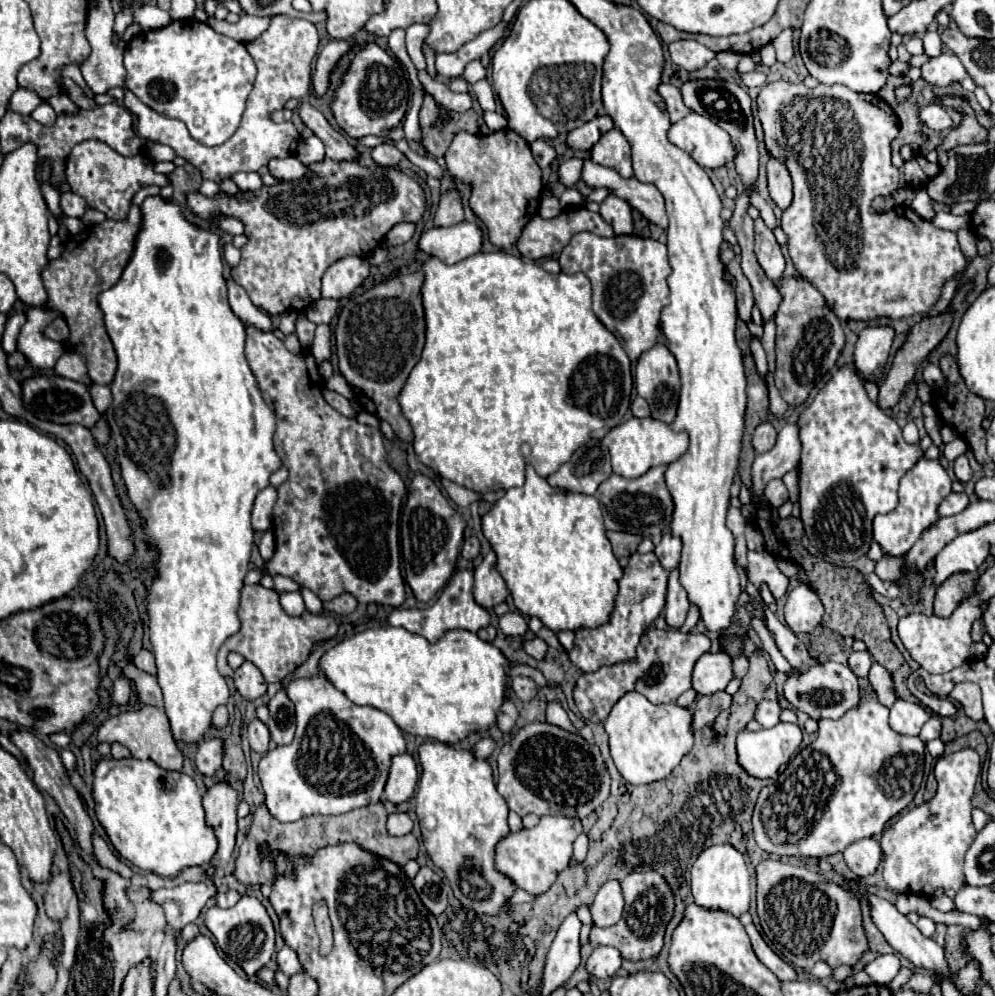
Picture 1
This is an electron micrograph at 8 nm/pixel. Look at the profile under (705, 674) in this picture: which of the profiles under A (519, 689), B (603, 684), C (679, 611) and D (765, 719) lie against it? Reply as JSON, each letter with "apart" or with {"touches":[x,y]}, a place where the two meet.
{"A":"apart","B":{"touches":[694,666]},"C":"apart","D":"apart"}

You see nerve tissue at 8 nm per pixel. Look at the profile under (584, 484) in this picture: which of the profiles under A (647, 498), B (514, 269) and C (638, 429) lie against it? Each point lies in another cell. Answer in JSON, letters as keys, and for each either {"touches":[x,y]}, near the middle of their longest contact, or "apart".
{"A":{"touches":[602,482]},"B":{"touches":[572,454]},"C":{"touches":[609,455]}}

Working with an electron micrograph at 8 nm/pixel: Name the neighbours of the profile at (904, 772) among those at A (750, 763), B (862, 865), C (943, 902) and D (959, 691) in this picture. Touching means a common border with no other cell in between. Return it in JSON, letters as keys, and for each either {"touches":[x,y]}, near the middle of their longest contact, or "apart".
{"A":{"touches":[780,772]},"B":{"touches":[856,841]},"C":"apart","D":"apart"}

